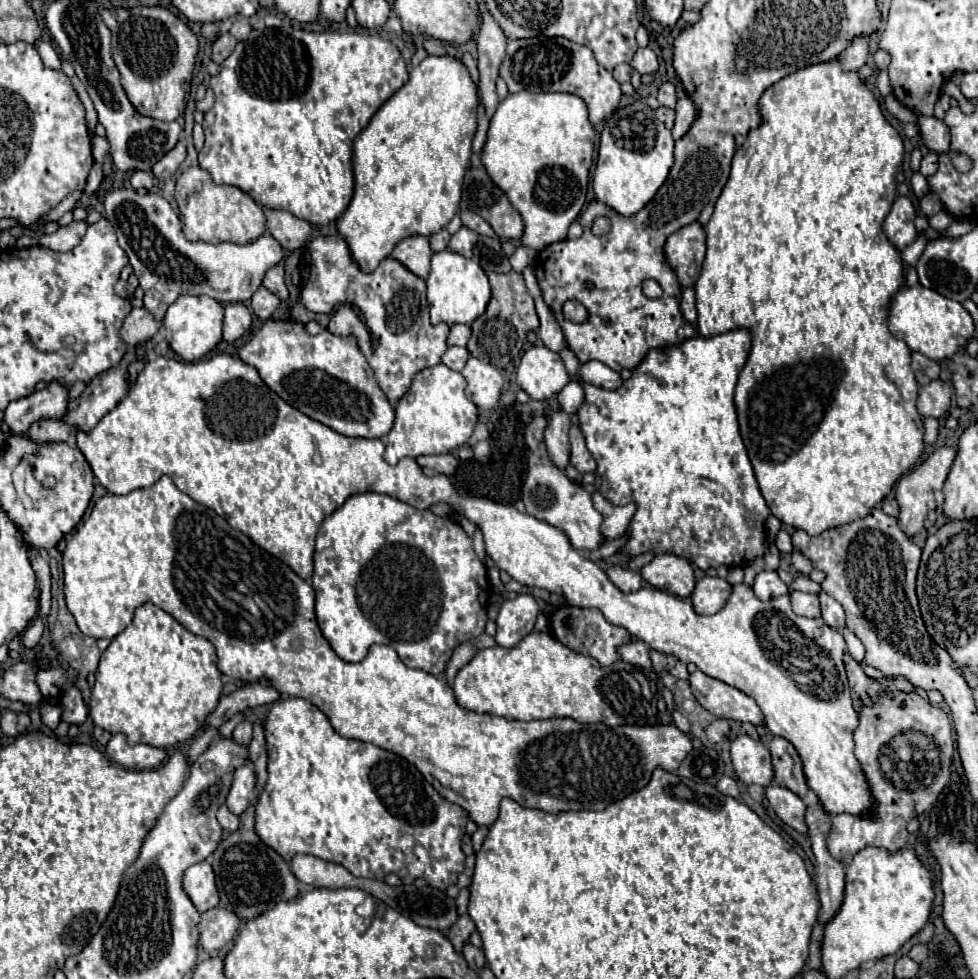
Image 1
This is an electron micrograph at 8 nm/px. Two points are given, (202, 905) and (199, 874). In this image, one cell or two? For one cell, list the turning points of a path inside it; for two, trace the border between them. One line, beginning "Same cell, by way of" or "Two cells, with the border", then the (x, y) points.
Same cell, by way of (192, 889)

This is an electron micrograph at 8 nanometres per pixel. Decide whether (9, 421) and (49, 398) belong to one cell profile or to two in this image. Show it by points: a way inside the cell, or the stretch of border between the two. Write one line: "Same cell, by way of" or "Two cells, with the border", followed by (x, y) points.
Same cell, by way of (23, 427), (43, 407)

